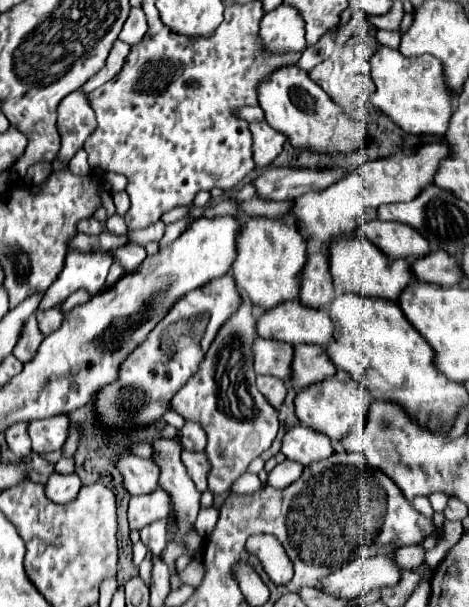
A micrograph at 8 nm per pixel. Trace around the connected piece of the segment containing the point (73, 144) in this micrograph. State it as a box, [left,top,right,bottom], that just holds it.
[55,90,95,170]

